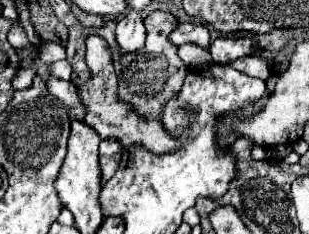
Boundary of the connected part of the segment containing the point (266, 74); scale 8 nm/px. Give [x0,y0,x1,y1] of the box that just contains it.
[228,56,272,81]

